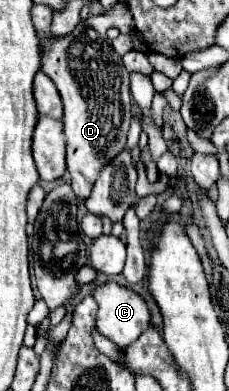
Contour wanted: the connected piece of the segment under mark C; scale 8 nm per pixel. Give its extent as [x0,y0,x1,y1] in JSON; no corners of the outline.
[92,282,150,348]

